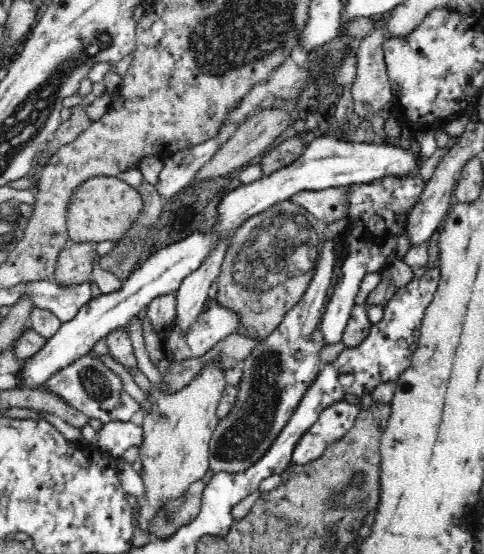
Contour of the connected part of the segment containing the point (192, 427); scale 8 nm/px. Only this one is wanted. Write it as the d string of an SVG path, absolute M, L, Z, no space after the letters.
M218 351L215 355L212 355L209 359L205 360L203 368L195 374L192 378L179 391L175 393L168 393L164 396L160 394L160 391L152 389L150 381L146 379L144 374L138 369L138 372L134 374L133 380L137 383L139 388L144 390L151 390L151 402L153 407L151 411L143 418L141 427L144 431L145 439L139 448L140 460L142 460L143 469L141 470L144 484L146 485L145 498L138 500L139 511L133 512L134 525L138 525L140 529L147 532L148 522L150 518L154 516L159 507L162 507L168 500L168 498L178 498L182 496L182 492L196 480L202 479L206 474L206 470L209 468L209 442L214 432L215 425L218 424L219 418L216 416L216 406L222 391L225 389L227 382L225 380L226 368L224 355L221 351Z

